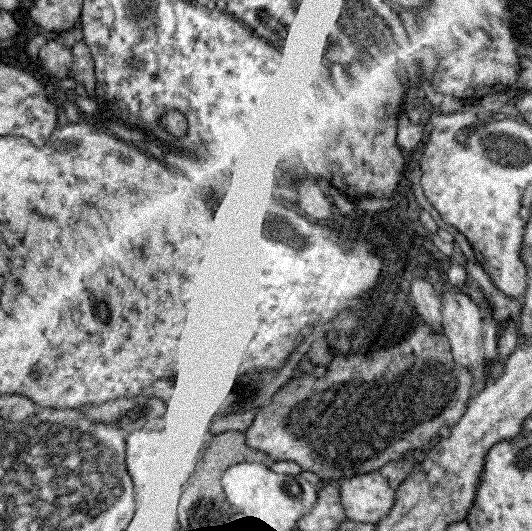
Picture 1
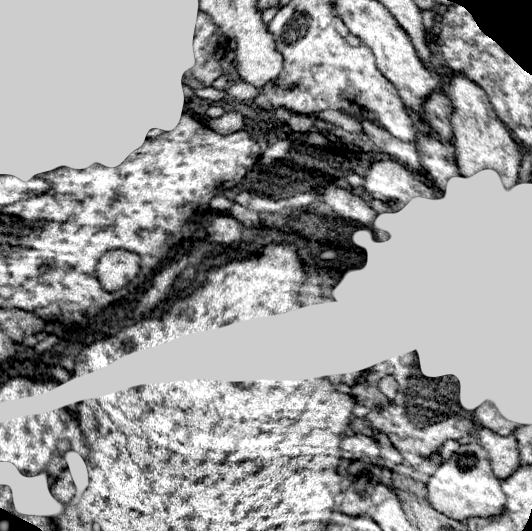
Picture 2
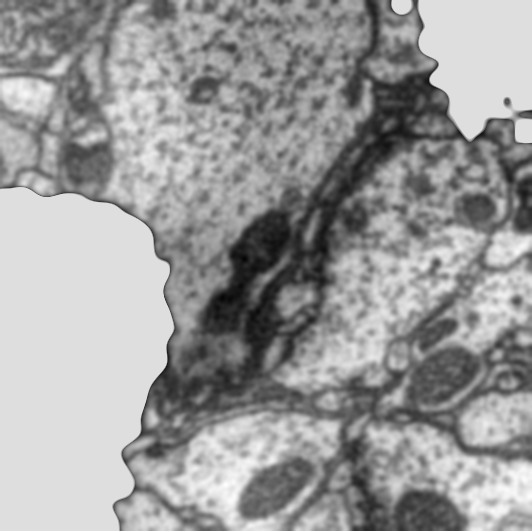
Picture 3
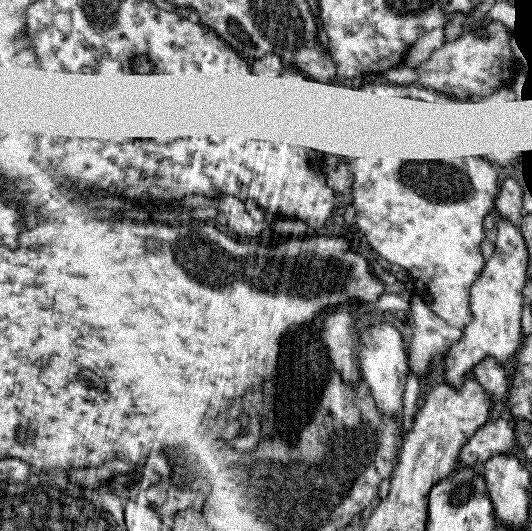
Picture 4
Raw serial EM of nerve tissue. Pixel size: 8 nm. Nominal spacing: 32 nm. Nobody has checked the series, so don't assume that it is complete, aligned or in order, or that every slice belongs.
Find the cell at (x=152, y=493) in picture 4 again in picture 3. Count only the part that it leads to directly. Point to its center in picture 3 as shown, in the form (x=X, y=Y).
(x=56, y=122)

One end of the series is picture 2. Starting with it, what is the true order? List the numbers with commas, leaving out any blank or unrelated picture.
2, 1, 3, 4

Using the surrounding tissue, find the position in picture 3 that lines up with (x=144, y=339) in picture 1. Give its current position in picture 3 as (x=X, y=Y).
(x=164, y=135)

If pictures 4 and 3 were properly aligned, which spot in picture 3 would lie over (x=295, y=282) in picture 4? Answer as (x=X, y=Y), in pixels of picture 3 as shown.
(x=201, y=340)

